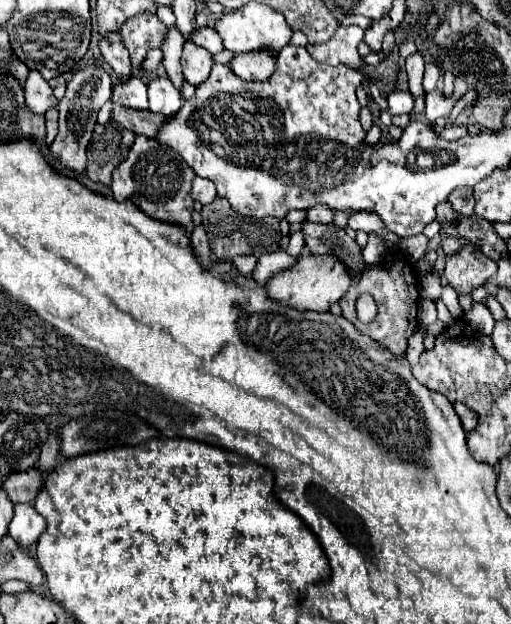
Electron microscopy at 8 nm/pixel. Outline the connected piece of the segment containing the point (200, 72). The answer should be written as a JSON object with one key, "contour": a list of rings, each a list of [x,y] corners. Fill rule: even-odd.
{"contour":[[[186,42],[184,44],[184,52],[182,52],[182,72],[184,72],[184,78],[190,84],[198,86],[198,84],[206,82],[208,76],[210,76],[212,66],[214,66],[212,54],[206,48],[202,48],[202,46],[194,44],[194,42]]]}

